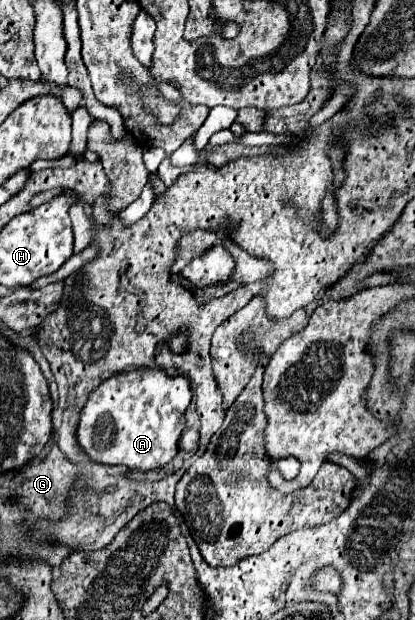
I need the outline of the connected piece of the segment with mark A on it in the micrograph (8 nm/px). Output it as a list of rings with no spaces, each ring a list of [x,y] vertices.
[[[141,369],[111,375],[93,389],[81,407],[77,439],[85,453],[103,465],[149,471],[167,465],[177,453],[177,441],[185,427],[185,409],[191,389],[185,377],[167,377],[161,369]]]

